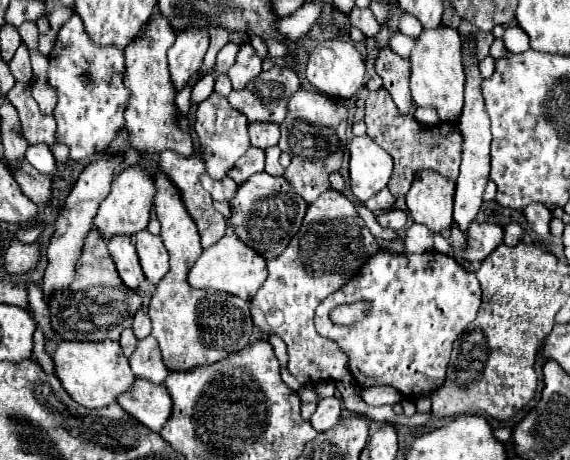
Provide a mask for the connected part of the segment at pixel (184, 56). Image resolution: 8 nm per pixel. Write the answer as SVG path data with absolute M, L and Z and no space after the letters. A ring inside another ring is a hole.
M187 28L177 32L175 44L169 48L169 72L175 90L183 90L185 82L199 70L209 48L209 34L205 28Z

